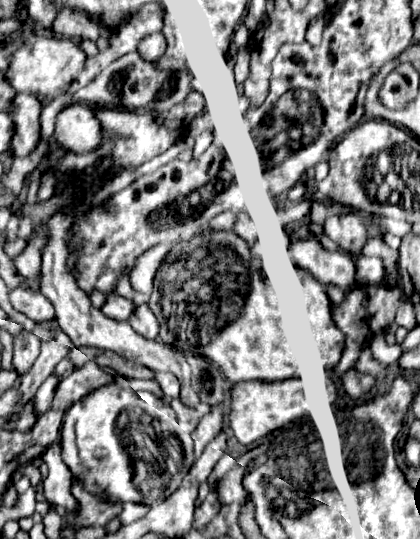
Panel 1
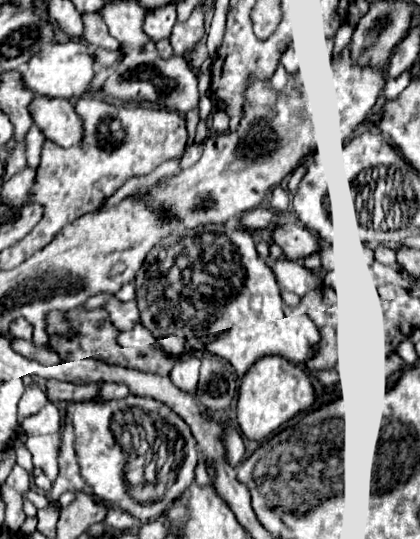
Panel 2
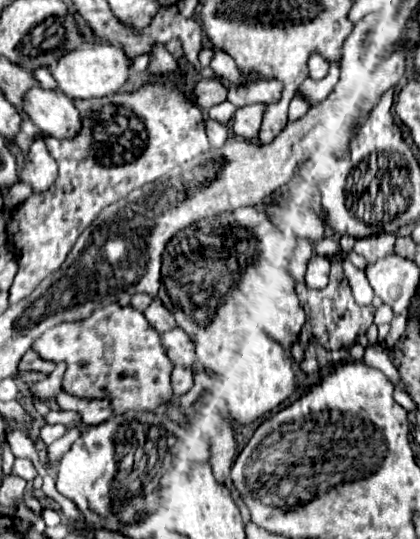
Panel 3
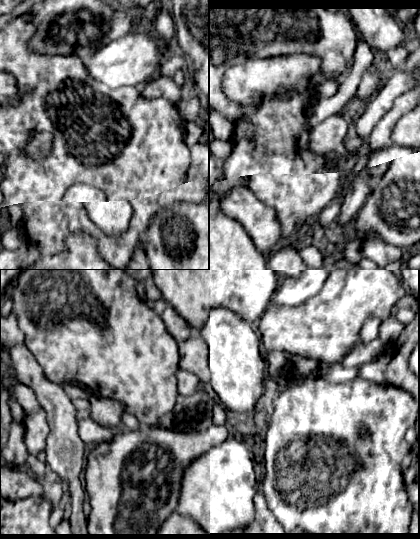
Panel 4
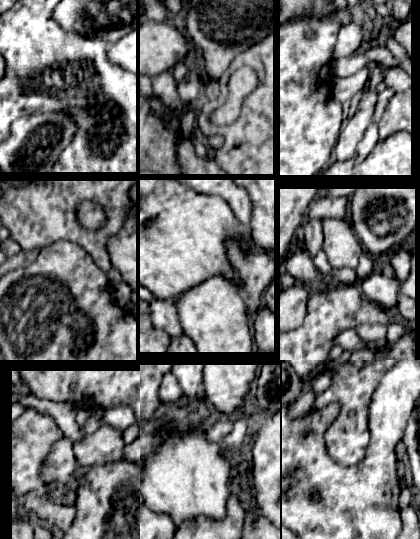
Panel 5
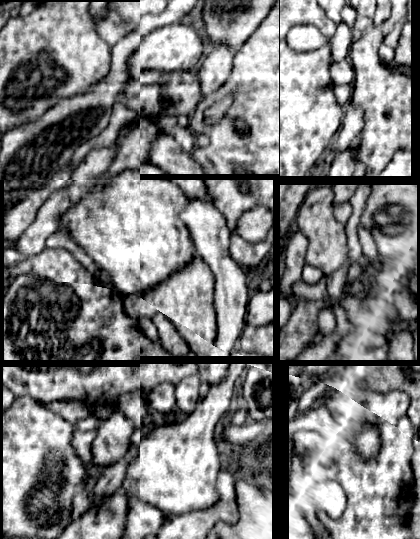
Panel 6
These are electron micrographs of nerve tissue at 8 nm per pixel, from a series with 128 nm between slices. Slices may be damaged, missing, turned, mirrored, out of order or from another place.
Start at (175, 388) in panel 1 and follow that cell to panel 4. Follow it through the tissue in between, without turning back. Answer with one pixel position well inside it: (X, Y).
(188, 383)

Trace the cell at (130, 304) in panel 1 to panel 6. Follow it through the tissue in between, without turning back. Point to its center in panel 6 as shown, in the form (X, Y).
(173, 342)

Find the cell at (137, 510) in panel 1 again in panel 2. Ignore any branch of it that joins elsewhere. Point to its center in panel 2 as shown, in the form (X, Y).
(118, 522)

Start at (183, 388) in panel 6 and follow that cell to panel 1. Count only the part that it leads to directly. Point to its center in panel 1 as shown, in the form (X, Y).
(144, 323)

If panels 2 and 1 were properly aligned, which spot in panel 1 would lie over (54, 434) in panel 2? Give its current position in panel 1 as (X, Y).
(55, 445)

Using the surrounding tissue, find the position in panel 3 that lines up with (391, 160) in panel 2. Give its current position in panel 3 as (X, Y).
(395, 146)

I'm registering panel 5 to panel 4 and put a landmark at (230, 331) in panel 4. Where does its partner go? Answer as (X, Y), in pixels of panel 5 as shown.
(230, 326)

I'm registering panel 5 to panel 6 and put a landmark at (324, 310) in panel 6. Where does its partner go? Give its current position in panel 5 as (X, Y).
(332, 310)

